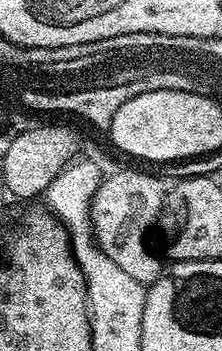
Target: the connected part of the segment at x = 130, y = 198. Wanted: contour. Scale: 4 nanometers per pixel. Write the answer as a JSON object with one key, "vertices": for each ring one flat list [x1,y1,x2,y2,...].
{"vertices":[[116,170,112,175,105,177,96,190,96,195,92,197,92,232,96,243,122,268,122,272,134,276,146,288,153,282,160,279,162,267,160,258,148,247,148,233,152,230,152,225,157,225,158,219,164,209,164,199,166,197,166,186,155,173,147,174,144,170]]}

